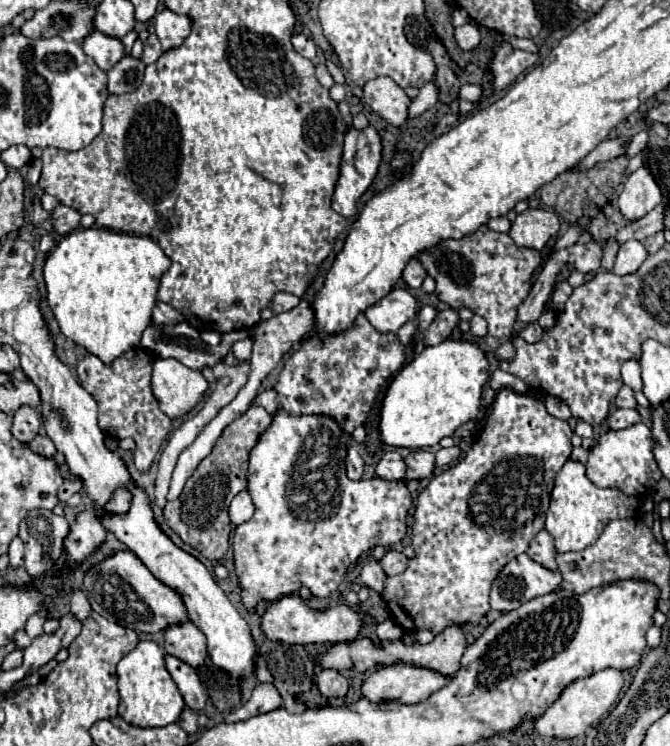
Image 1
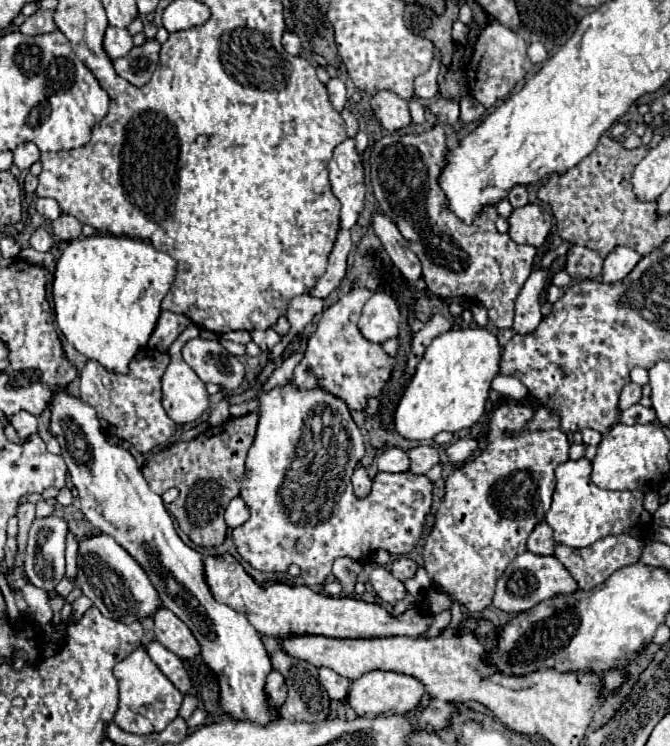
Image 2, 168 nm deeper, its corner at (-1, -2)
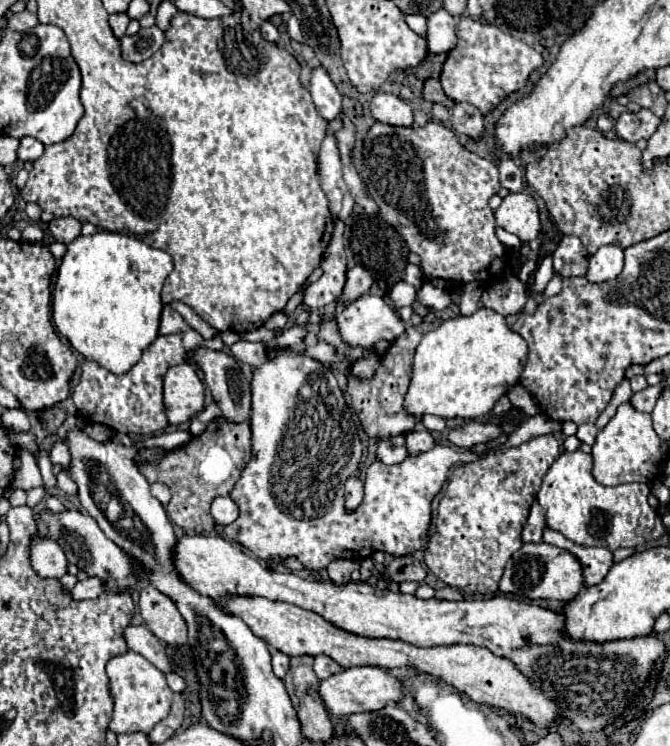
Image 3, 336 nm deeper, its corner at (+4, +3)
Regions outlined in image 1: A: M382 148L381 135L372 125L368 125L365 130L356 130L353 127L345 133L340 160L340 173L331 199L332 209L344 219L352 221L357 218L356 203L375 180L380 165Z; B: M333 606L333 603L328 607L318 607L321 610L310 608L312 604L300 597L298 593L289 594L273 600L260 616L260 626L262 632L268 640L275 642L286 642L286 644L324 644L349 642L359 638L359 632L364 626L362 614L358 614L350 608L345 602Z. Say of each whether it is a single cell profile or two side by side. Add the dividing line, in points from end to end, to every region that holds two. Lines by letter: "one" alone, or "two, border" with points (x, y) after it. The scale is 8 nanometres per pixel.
A: one
B: one

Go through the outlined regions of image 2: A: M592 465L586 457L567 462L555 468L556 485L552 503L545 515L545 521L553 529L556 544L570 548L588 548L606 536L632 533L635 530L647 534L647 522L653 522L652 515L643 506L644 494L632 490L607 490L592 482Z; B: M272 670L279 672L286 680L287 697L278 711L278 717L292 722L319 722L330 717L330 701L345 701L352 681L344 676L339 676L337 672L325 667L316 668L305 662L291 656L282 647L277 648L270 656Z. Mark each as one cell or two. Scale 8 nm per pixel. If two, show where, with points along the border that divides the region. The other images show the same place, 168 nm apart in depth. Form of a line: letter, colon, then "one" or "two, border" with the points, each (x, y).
A: one
B: two, border (318, 669), (318, 681), (331, 699)

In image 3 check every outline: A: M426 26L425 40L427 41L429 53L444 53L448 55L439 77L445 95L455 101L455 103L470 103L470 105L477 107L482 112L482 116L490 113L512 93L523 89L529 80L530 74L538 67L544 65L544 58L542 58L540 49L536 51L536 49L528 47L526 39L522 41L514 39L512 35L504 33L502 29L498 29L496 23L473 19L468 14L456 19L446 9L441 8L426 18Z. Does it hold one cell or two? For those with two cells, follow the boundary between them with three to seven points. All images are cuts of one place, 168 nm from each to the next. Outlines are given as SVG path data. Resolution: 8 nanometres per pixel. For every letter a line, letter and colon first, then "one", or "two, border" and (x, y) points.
A: two, border (457, 19), (455, 44), (447, 54)

